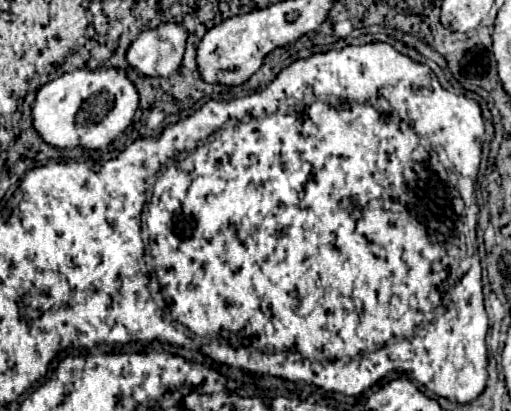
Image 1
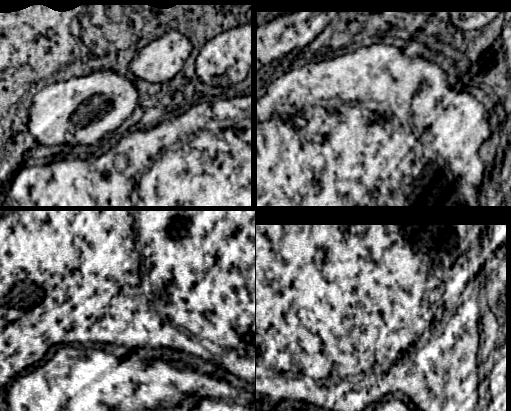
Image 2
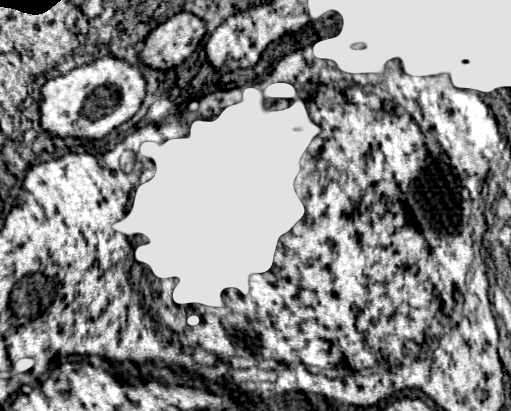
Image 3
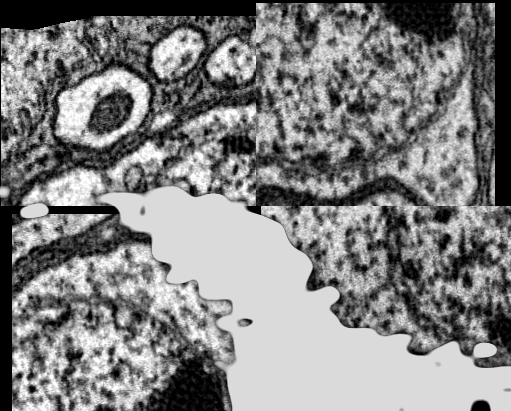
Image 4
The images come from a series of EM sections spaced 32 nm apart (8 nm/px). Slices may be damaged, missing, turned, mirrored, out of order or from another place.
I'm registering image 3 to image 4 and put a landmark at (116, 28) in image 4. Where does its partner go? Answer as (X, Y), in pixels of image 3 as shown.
(109, 17)

